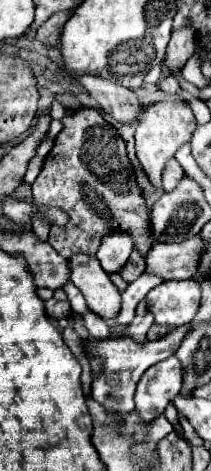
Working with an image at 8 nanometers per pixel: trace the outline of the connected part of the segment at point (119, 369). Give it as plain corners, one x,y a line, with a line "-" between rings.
189,324
175,328
171,334
167,334
161,340
155,342
147,342
145,346
137,344
137,342
129,342
129,338
111,338
109,342
99,342
99,340
81,340
81,348
83,348
83,356
85,358
101,358
103,360
103,368
99,372
93,374
93,382
91,382
91,396
97,398
99,402
105,402
105,406
109,406
111,410
117,412
129,412
131,408
135,408
135,390
139,384
139,378
145,374
147,368
151,368
153,364
173,356
177,352
177,346
181,344
181,338
185,338
185,334
189,332

